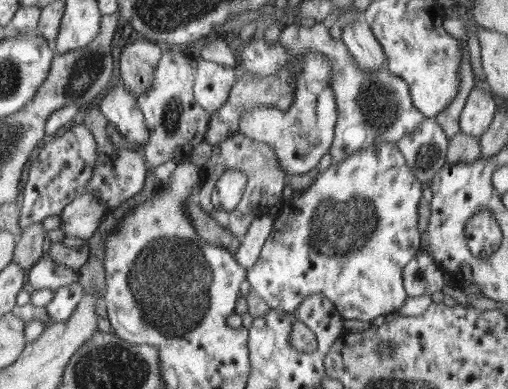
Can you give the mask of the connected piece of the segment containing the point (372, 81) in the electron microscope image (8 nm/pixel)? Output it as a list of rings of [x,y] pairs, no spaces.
[[[288,22],[283,28],[279,41],[292,53],[292,57],[300,57],[308,51],[318,51],[328,55],[328,61],[333,66],[333,88],[337,95],[339,107],[339,119],[335,127],[335,139],[331,145],[330,155],[332,162],[340,163],[354,153],[362,152],[372,145],[394,143],[402,140],[408,133],[416,131],[426,119],[423,113],[415,106],[411,96],[411,88],[403,78],[396,76],[386,67],[364,72],[356,64],[351,50],[342,40],[336,40],[330,36],[329,29],[322,23],[314,27],[299,27],[298,22]]]

